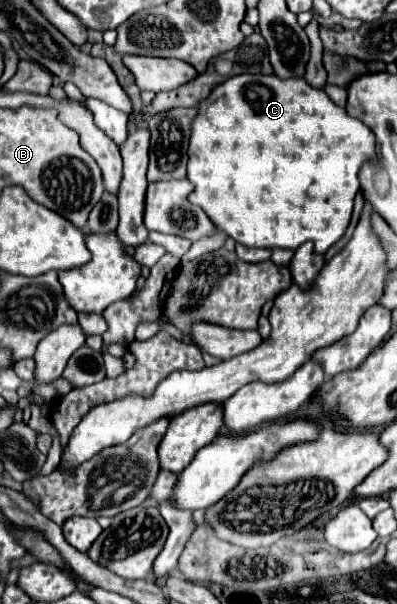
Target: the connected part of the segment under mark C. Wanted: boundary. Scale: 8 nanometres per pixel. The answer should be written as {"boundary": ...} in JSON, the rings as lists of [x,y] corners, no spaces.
{"boundary":[[[235,75],[223,85],[217,85],[213,93],[201,101],[199,105],[199,115],[195,117],[195,131],[191,133],[189,141],[189,165],[187,165],[187,179],[195,185],[195,191],[189,195],[189,201],[193,205],[199,205],[209,219],[229,237],[233,237],[237,243],[243,243],[247,247],[263,247],[263,249],[291,249],[295,251],[299,245],[305,241],[313,241],[313,251],[323,255],[335,241],[341,239],[345,233],[349,221],[351,221],[351,211],[353,211],[353,199],[359,191],[359,169],[367,161],[375,161],[375,137],[373,131],[359,119],[351,117],[343,107],[335,105],[325,89],[311,87],[303,77],[293,77],[293,79],[279,79],[277,75]]]}

